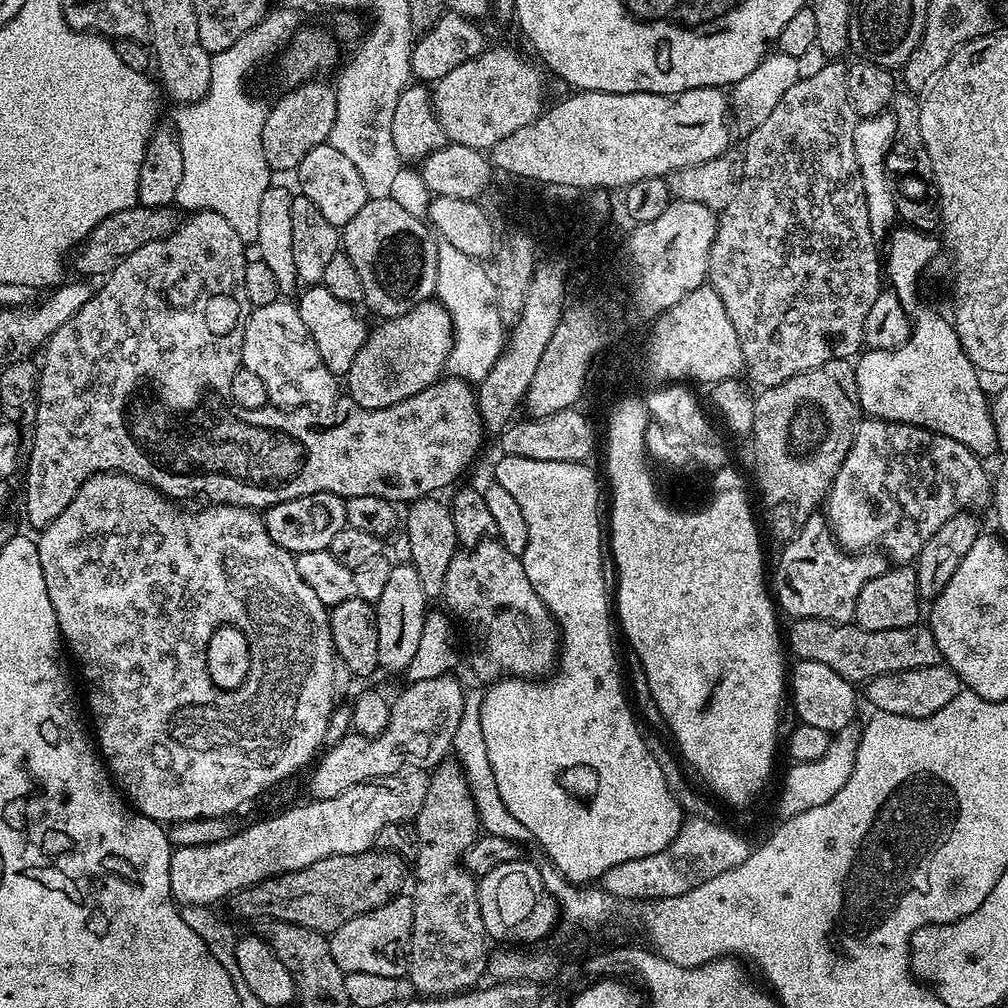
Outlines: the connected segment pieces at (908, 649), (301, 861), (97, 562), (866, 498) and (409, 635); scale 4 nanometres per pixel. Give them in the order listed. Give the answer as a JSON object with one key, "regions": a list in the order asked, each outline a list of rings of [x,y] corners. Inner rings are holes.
{"regions":[[[[818,618],[793,619],[791,624],[792,629],[786,632],[786,644],[792,647],[796,660],[822,662],[822,666],[830,666],[834,674],[842,674],[842,678],[853,682],[867,682],[876,676],[918,670],[939,664],[942,660],[934,634],[923,623],[898,630],[873,632],[857,628],[852,622],[833,625],[829,620]]],[[[410,768],[398,776],[380,776],[377,780],[370,780],[367,784],[350,786],[338,798],[325,800],[309,799],[308,804],[296,804],[277,816],[268,816],[249,828],[233,831],[222,842],[210,842],[206,846],[173,847],[170,858],[170,890],[172,899],[177,905],[201,904],[216,906],[231,894],[242,891],[260,880],[279,876],[283,872],[300,871],[331,855],[356,855],[367,852],[375,845],[378,830],[382,826],[403,824],[415,821],[417,814],[422,810],[422,802],[426,802],[429,773],[422,768]]],[[[99,472],[80,487],[70,506],[66,506],[66,510],[62,510],[62,514],[45,527],[36,540],[42,574],[46,574],[46,594],[50,594],[50,606],[54,606],[63,643],[80,663],[80,672],[89,684],[88,708],[92,711],[91,727],[94,729],[98,751],[119,791],[125,797],[132,796],[131,807],[139,815],[158,820],[165,826],[181,820],[231,817],[232,812],[238,811],[243,804],[250,803],[263,788],[294,775],[299,768],[311,765],[324,744],[327,723],[330,722],[334,709],[331,683],[336,653],[332,651],[329,609],[320,601],[318,594],[314,594],[314,590],[306,586],[302,574],[298,574],[296,556],[278,546],[274,538],[270,538],[264,517],[257,509],[243,508],[237,504],[213,503],[204,507],[208,508],[200,508],[197,512],[183,512],[180,509],[183,507],[163,496],[157,488],[143,484],[133,476],[126,476],[123,472]],[[225,626],[237,628],[246,634],[250,654],[247,683],[252,684],[252,688],[219,688],[214,686],[210,678],[206,666],[206,646],[210,642],[210,634]]],[[[864,418],[852,433],[852,449],[846,454],[830,486],[822,512],[837,544],[845,552],[888,548],[887,555],[893,561],[912,562],[919,556],[922,546],[926,546],[926,542],[930,542],[934,533],[950,518],[962,511],[984,508],[987,504],[989,507],[993,503],[994,484],[990,472],[980,464],[983,464],[981,457],[962,446],[962,442],[954,442],[954,438],[946,438],[917,424]]],[[[393,563],[382,598],[374,605],[378,622],[378,662],[383,671],[404,674],[417,653],[424,617],[430,611],[430,597],[422,590],[418,570],[411,564]]]]}

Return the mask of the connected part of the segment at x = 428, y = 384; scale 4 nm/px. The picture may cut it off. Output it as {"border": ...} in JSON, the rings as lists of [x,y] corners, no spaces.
{"border":[[[436,298],[422,302],[401,316],[389,316],[379,321],[377,328],[373,327],[362,350],[358,350],[358,358],[354,358],[354,366],[350,366],[346,383],[348,392],[352,395],[352,404],[358,408],[378,410],[394,406],[422,390],[431,388],[441,379],[448,363],[448,355],[452,349],[452,319],[444,305]]]}

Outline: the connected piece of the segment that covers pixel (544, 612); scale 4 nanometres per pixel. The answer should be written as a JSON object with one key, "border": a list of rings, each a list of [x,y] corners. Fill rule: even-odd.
{"border":[[[489,538],[473,548],[457,551],[450,562],[450,570],[446,570],[443,599],[448,600],[447,611],[468,627],[468,664],[473,674],[483,682],[495,682],[509,676],[544,678],[557,667],[560,631],[556,619],[542,598],[538,598],[530,578],[526,578],[523,559],[506,550],[498,539]]]}

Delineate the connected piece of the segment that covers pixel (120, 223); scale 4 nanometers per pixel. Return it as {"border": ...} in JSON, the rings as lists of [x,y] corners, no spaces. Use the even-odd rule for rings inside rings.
{"border":[[[175,207],[166,208],[127,208],[118,210],[118,214],[110,214],[87,236],[83,242],[75,249],[74,260],[76,256],[76,268],[81,272],[81,277],[92,278],[88,276],[97,276],[103,278],[109,272],[113,272],[138,246],[146,246],[146,242],[158,242],[158,238],[166,238],[174,234],[174,230],[179,228],[182,223],[182,216]]]}

